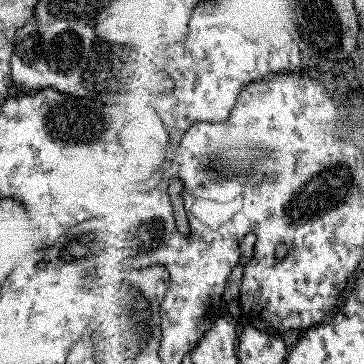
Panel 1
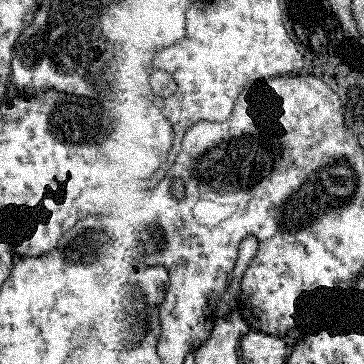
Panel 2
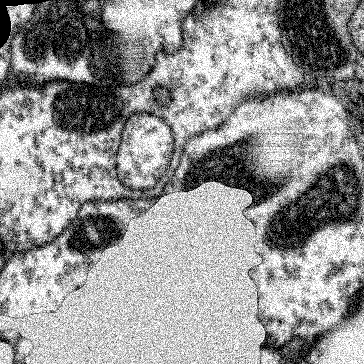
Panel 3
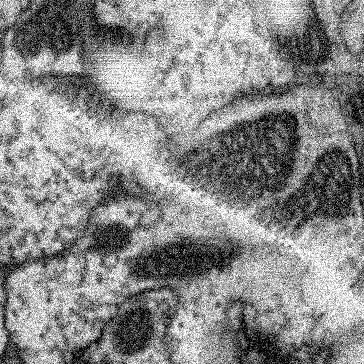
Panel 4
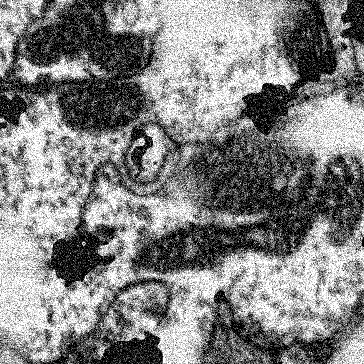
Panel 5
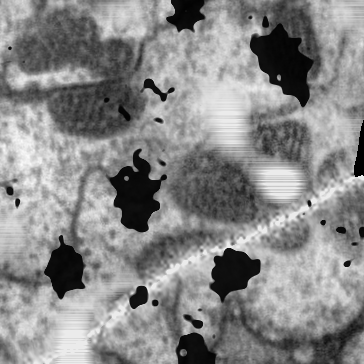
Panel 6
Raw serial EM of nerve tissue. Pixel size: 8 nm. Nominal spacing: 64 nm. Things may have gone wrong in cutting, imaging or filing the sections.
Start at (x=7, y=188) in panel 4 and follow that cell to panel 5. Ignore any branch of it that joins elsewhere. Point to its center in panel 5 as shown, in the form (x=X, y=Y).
(x=36, y=154)

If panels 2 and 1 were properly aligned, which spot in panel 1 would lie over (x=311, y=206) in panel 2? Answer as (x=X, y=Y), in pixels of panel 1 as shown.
(x=311, y=207)

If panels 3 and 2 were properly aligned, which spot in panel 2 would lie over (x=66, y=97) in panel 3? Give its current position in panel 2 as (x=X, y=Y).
(x=65, y=108)

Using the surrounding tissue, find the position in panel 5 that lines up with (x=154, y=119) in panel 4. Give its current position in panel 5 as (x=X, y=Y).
(x=164, y=125)

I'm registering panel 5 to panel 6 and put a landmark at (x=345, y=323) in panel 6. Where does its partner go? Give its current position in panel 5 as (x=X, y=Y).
(x=334, y=329)

